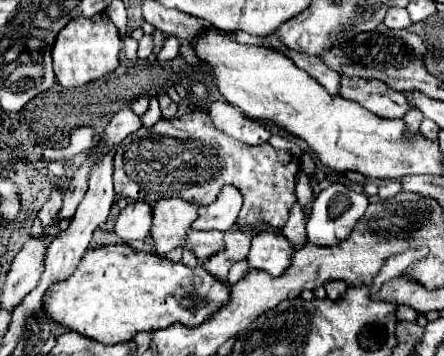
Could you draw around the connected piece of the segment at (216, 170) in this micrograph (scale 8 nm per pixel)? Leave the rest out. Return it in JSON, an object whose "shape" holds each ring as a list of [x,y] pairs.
{"shape":[[[188,112],[178,118],[158,120],[150,128],[140,128],[122,140],[114,154],[114,190],[124,198],[158,202],[178,196],[200,206],[214,202],[224,184],[236,186],[244,196],[238,226],[284,226],[290,206],[296,202],[294,182],[300,160],[288,152],[274,150],[268,142],[250,146],[224,134],[212,124],[208,112]]]}

